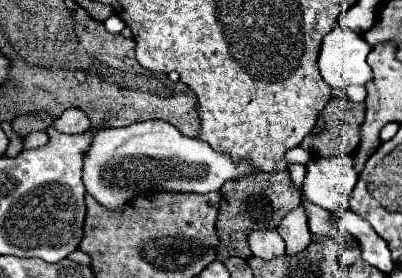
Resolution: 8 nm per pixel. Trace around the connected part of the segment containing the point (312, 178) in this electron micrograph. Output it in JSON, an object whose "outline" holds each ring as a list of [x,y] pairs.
{"outline":[[[343,153],[337,157],[317,157],[306,164],[302,192],[311,203],[339,217],[349,209],[349,195],[357,183],[355,155]]]}

